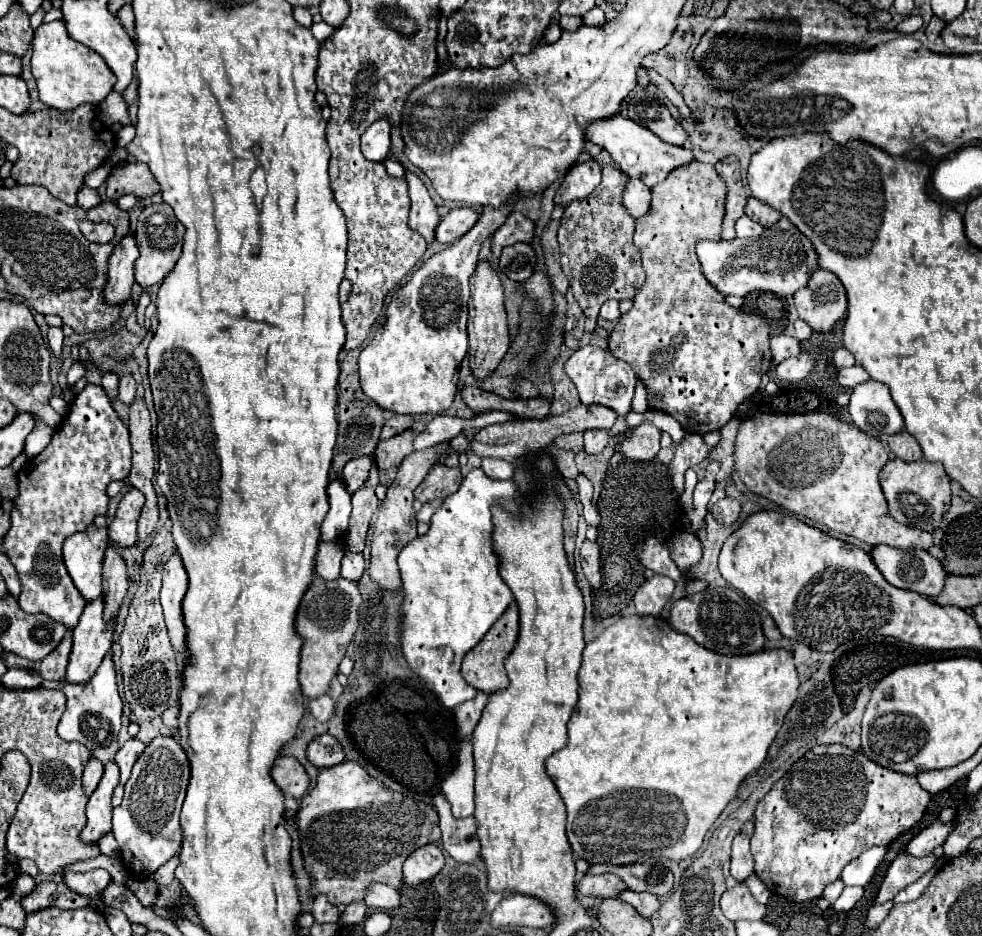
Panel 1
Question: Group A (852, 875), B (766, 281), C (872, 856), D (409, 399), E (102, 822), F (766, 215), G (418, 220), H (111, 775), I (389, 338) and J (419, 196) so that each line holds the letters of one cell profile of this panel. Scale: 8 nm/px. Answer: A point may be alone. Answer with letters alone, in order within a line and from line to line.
A C
B
D I
E H
F
G J

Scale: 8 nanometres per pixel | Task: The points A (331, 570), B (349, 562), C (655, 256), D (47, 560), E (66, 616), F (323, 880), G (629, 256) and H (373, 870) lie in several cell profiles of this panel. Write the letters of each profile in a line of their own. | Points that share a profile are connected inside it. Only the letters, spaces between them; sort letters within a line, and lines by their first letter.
A
B
C
D E
F H
G

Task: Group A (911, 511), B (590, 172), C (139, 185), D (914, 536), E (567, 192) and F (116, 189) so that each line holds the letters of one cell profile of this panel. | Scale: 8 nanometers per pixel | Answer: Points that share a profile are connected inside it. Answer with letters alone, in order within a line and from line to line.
A
B E
C F
D

